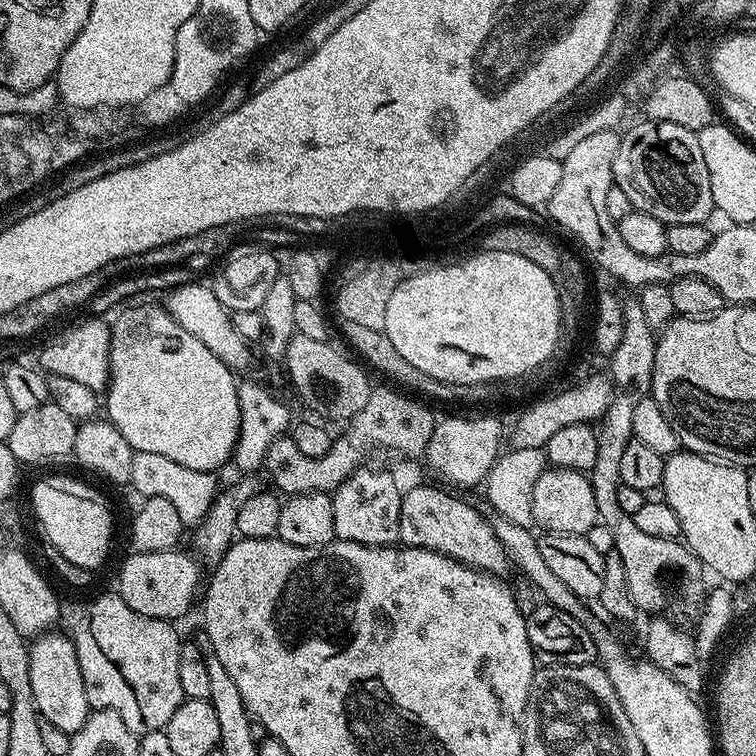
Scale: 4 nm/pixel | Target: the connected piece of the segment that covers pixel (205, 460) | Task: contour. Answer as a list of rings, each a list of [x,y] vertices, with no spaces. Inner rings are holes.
[[[136,304],[133,308],[128,308],[116,320],[116,325],[111,325],[112,349],[110,350],[110,366],[108,367],[110,379],[106,389],[106,408],[108,404],[107,419],[112,421],[114,426],[122,433],[122,438],[130,442],[133,453],[140,451],[150,451],[153,454],[160,454],[165,458],[170,458],[173,462],[178,462],[179,466],[188,466],[191,470],[206,471],[215,473],[224,463],[233,459],[236,451],[236,439],[240,433],[240,402],[238,400],[238,380],[233,369],[228,368],[194,334],[186,334],[182,326],[175,318],[168,313],[168,309],[156,304]]]

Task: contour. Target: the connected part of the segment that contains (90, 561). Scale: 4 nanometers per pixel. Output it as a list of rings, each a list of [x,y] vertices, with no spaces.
[[[40,480],[32,488],[32,508],[45,538],[52,543],[51,551],[62,554],[66,562],[95,570],[107,558],[112,544],[112,512],[98,489],[83,488],[72,480]]]

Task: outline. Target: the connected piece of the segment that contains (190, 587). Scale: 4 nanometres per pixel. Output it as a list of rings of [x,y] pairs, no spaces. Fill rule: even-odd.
[[[176,548],[165,552],[133,551],[132,556],[125,558],[124,565],[120,568],[118,594],[124,599],[126,606],[130,606],[130,610],[146,618],[176,622],[179,621],[179,616],[184,616],[191,610],[195,600],[197,603],[198,593],[202,588],[201,565],[195,555],[187,556],[180,551]]]

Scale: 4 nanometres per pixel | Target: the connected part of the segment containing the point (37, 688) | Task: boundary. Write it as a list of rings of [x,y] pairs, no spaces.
[[[41,634],[31,641],[28,649],[30,690],[34,694],[34,702],[37,712],[40,713],[40,719],[71,734],[82,730],[82,722],[86,722],[90,709],[73,637],[52,635],[56,634]]]

